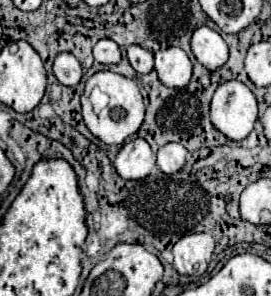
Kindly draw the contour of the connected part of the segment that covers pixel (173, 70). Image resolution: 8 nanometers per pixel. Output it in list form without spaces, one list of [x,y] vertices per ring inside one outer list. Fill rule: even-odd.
[[[167,48],[155,54],[157,74],[165,86],[183,88],[191,80],[191,60],[181,48]]]

